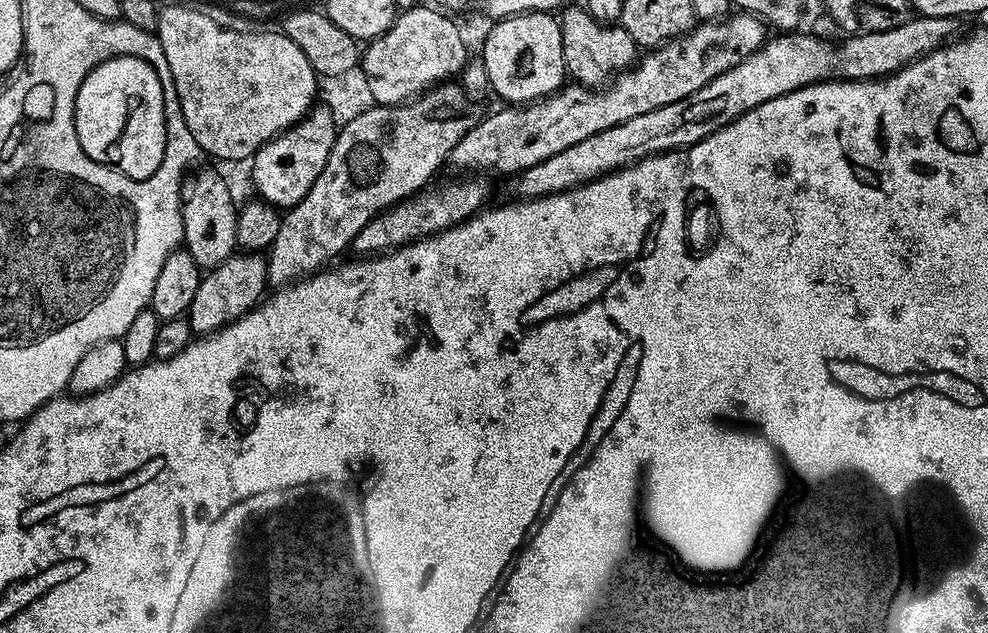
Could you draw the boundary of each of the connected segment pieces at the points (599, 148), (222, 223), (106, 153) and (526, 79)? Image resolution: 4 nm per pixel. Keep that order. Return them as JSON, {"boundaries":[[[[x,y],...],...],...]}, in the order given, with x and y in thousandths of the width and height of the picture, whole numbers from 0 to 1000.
{"boundaries":[[[[924,24],[922,32],[899,47],[869,51],[855,70],[841,70],[830,57],[817,57],[814,47],[778,58],[763,85],[721,125],[710,142],[686,161],[648,180],[637,193],[598,213],[590,224],[561,243],[552,256],[533,265],[521,280],[527,314],[543,314],[583,297],[616,272],[634,265],[656,246],[692,237],[713,221],[771,161],[795,152],[818,133],[836,126],[886,126],[902,120],[929,92],[954,76],[973,55],[973,33],[967,25]]],[[[201,265],[187,276],[182,294],[182,336],[186,352],[184,385],[199,420],[210,427],[220,423],[240,397],[238,363],[241,318],[231,305],[230,288],[217,267]]],[[[116,88],[91,111],[79,142],[75,167],[75,199],[83,237],[95,256],[115,265],[133,284],[147,284],[160,269],[168,237],[168,199],[166,197],[166,156],[164,130],[144,92],[135,88]]],[[[533,19],[501,33],[488,90],[495,117],[495,141],[502,144],[511,166],[537,164],[572,137],[567,33],[554,19]]]]}

